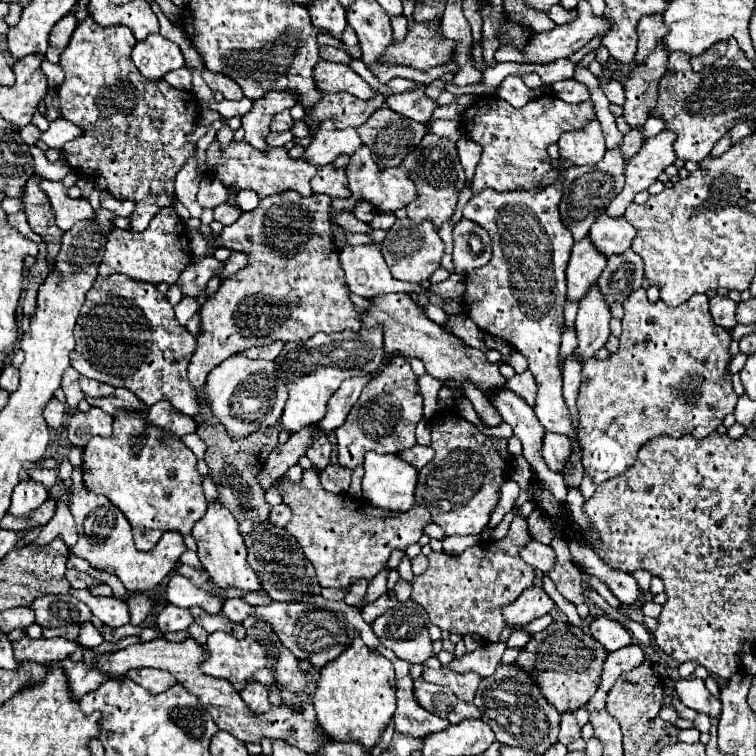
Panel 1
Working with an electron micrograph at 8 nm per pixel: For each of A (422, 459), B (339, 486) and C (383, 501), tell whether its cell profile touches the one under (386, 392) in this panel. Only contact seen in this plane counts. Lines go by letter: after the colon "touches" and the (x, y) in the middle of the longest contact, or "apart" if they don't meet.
A: touches (405, 448)
B: touches (342, 465)
C: touches (377, 452)

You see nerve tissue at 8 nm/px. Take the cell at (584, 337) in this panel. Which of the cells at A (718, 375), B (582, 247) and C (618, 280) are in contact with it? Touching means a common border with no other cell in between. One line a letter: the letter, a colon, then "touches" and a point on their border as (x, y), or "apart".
A: touches (587, 358)
B: touches (586, 294)
C: touches (602, 295)

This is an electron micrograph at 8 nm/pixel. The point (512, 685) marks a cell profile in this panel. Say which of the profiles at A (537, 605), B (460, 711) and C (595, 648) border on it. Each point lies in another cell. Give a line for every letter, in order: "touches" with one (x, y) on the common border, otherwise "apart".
A: apart
B: touches (478, 708)
C: touches (538, 687)

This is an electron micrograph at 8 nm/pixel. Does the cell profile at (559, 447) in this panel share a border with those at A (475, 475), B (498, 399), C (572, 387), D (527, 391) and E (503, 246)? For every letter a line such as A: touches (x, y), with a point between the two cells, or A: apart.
A: apart
B: touches (544, 457)
C: apart
D: apart
E: touches (565, 435)

